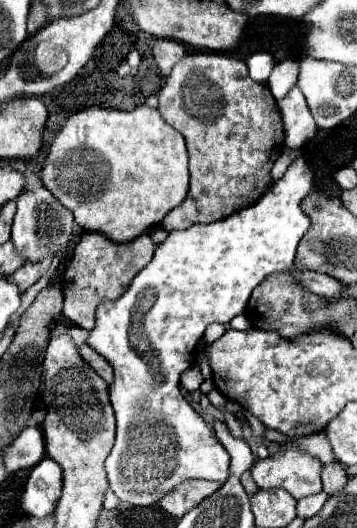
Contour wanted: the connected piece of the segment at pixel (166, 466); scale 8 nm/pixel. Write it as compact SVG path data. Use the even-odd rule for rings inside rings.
M299 156L257 204L211 224L193 224L187 230L171 230L169 236L157 244L153 260L133 278L125 294L117 300L103 300L97 306L95 328L87 336L87 344L113 368L109 400L117 418L117 436L113 450L105 460L105 470L109 488L121 502L131 506L155 506L169 490L175 490L175 486L185 480L225 482L229 478L230 456L205 420L181 396L179 376L193 366L195 344L211 322L229 324L231 318L245 310L255 286L269 274L293 266L295 248L311 224L299 208L299 202L311 188L313 172L305 158Z

